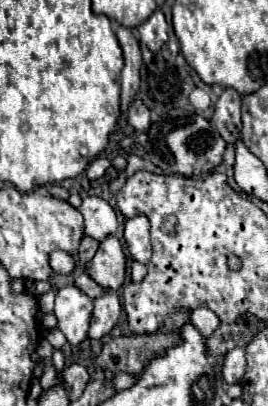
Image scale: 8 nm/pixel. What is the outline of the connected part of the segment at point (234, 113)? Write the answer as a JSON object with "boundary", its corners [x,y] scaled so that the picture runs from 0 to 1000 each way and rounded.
{"boundary":[[[836,214],[828,234],[813,239],[799,259],[791,308],[843,342],[851,362],[873,362],[873,347],[896,337],[896,323],[903,323],[896,259],[903,259],[903,239],[858,214]]]}

